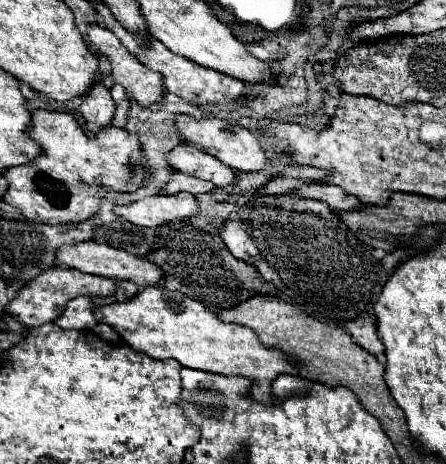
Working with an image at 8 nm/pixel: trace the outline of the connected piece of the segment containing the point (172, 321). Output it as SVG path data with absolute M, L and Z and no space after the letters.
M162 283L142 287L134 297L122 303L96 305L92 313L100 323L118 331L128 347L148 353L152 359L176 359L182 367L256 379L250 395L262 403L272 403L270 383L276 375L296 375L296 369L286 361L284 353L280 349L264 347L252 329L236 323L222 323L206 305L178 291L168 291Z

